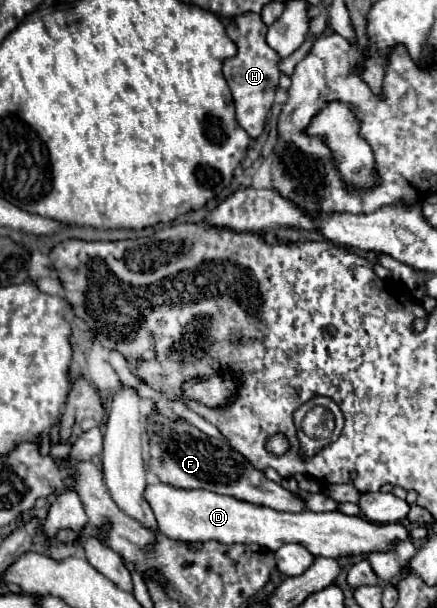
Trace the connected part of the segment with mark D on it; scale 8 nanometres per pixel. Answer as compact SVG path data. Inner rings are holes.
M163 482L149 484L145 488L145 500L151 506L161 534L171 540L183 542L209 542L217 540L221 544L259 544L269 550L279 550L283 544L297 542L305 546L313 556L341 558L341 556L361 556L371 552L395 550L399 542L409 538L403 524L377 524L361 516L347 516L339 510L335 512L311 512L303 510L299 514L277 512L265 506L253 506L249 502L239 502L229 496L219 496L209 490L187 490L175 488Z

